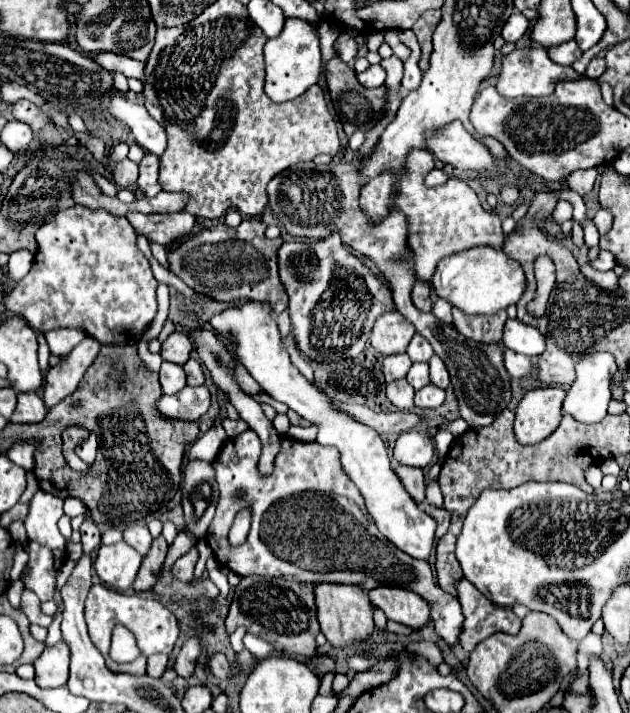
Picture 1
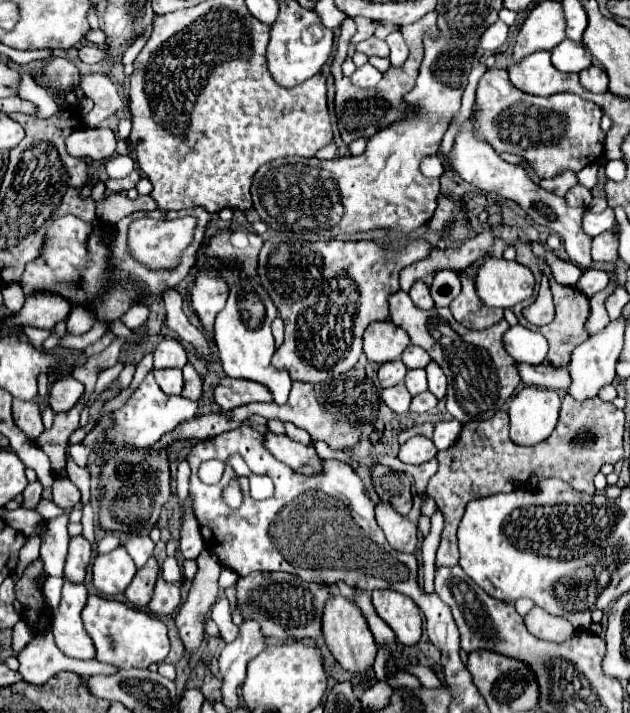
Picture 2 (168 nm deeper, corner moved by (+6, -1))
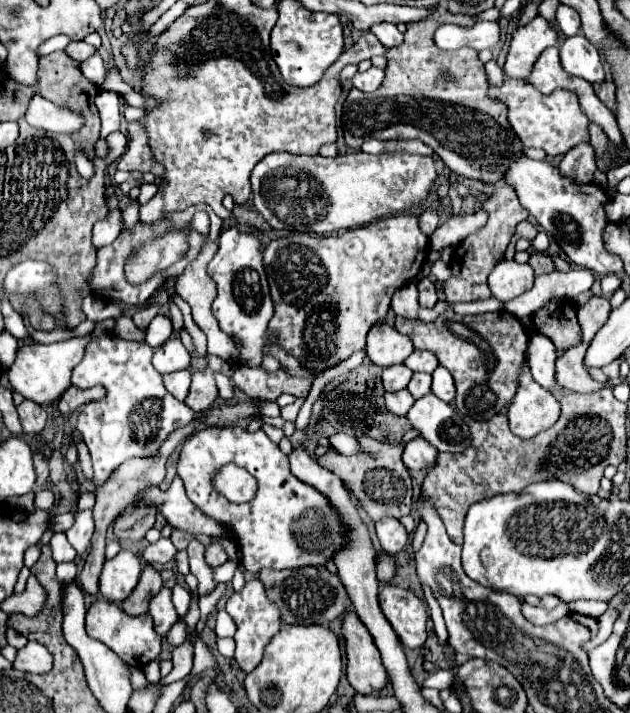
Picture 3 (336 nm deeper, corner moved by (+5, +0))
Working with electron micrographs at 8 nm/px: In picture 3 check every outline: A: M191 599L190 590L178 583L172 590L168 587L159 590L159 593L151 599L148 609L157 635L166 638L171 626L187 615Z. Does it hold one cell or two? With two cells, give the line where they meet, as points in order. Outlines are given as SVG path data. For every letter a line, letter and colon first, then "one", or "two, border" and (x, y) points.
A: two, border (172, 590), (172, 605), (180, 617)

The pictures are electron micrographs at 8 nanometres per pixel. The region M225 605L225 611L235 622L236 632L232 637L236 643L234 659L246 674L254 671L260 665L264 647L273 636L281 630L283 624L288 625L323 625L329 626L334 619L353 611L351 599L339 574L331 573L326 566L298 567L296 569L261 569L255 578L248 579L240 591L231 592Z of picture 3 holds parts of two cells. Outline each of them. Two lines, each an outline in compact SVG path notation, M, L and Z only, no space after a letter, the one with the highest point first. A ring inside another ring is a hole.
M308 566L298 567L296 569L261 569L256 577L260 579L264 586L266 586L267 596L277 603L284 624L288 625L323 625L329 626L334 619L344 616L344 614L353 611L351 599L347 593L345 586L339 574L331 573L326 566Z
M258 577L248 579L240 591L231 592L226 603L225 611L236 625L235 636L232 637L236 643L234 659L240 669L248 674L260 665L264 647L281 630L284 624L282 614L277 603L267 596L266 586Z

